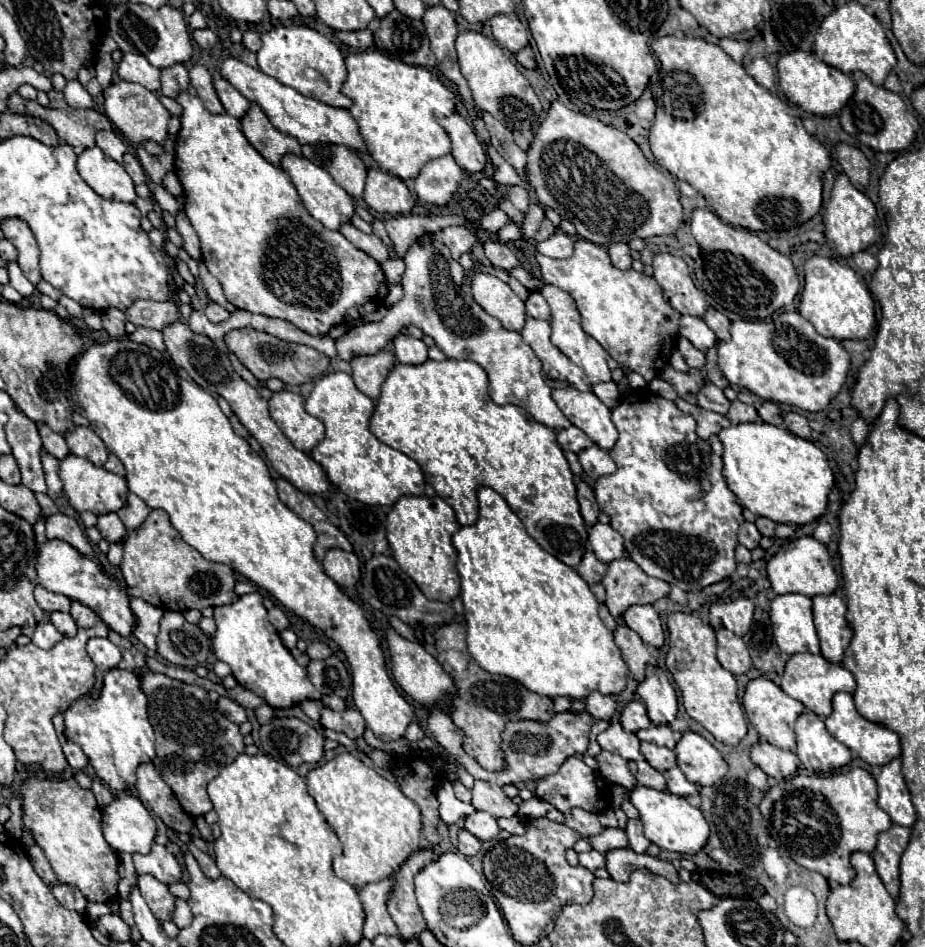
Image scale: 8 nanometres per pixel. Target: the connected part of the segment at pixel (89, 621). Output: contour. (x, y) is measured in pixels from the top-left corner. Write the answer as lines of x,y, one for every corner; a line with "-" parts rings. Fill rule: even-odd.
73,602
71,604
71,616
73,616
75,624
81,626
81,628
91,628
99,620
97,614
91,608
87,608
85,604
81,604
81,602

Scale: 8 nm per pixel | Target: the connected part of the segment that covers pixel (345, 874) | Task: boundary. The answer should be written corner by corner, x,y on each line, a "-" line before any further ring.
349,752
339,754
337,758
313,768
307,774
307,788
317,808
327,818
329,826
333,826
335,836
339,836
339,848
333,852
333,871
341,880
351,884
353,888
363,888
365,884
379,882
387,876
393,876
399,866
421,846
421,810
419,806
407,798
393,782
379,776
373,768
365,766
359,758

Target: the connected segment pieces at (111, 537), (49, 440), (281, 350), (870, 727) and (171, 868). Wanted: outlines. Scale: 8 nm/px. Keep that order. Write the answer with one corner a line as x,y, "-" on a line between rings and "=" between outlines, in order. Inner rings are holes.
109,512
109,514
99,516
97,528
99,528
101,536
107,542
117,542
117,540
123,540
127,536
127,528
125,528
125,524
121,522
121,518
115,512
=
37,424
37,426
39,426
39,434
41,434
41,438
43,438
43,448
45,448
51,456
55,456
57,460
63,460
63,458
69,454
63,434
53,432
47,424
=
241,328
241,330
231,330
225,334
225,344
227,348
241,360
241,364
257,378
257,380
269,380
269,378
279,378
285,384
305,384
311,382
319,376
323,376
329,368
329,358
321,354
319,350
303,344
293,344
293,342
283,342
271,334
257,332
253,328
=
837,692
833,696
833,712
831,712
831,716
825,718
825,728
831,732
831,736
835,736
841,744
845,744
851,752
855,752
861,760
865,760
871,766
875,766
875,764
883,766
883,764
889,764
893,758
901,756
899,736
895,732
859,716
859,712
855,710
855,704
853,704
853,696
847,692
=
153,844
149,854
133,854
133,864
137,874
153,874
163,884
181,880
181,866
177,858
161,844

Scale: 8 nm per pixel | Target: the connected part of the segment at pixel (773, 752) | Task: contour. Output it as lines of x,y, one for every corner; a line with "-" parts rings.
765,740
755,744
751,748
751,760
755,766
759,766
767,776
775,780
785,780
797,774
799,758
793,752
781,750

